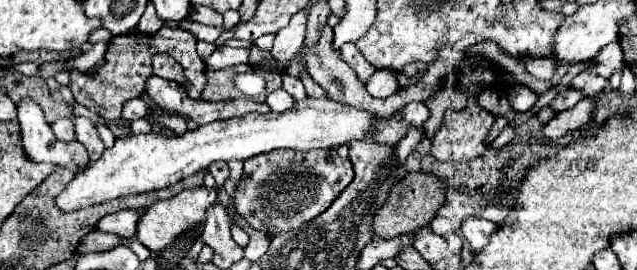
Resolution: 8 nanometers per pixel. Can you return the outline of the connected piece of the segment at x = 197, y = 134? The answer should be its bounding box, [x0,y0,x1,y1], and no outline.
[53,98,429,212]

